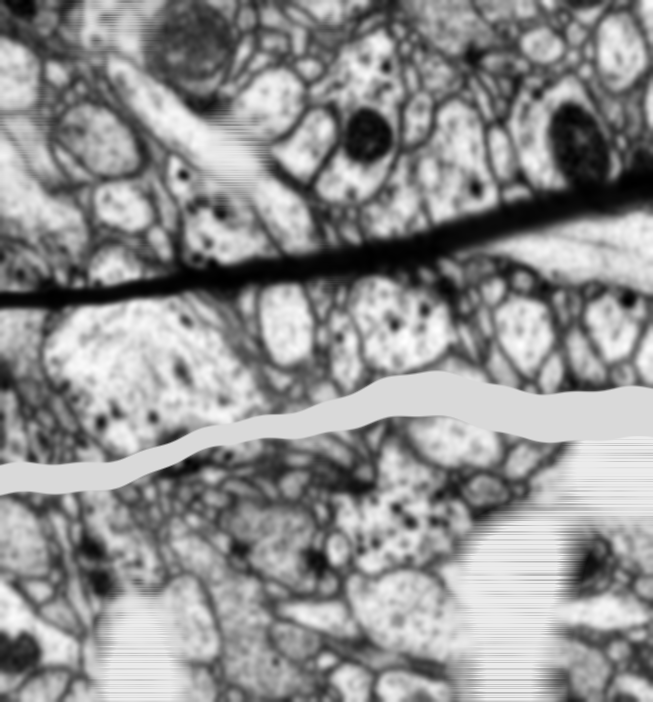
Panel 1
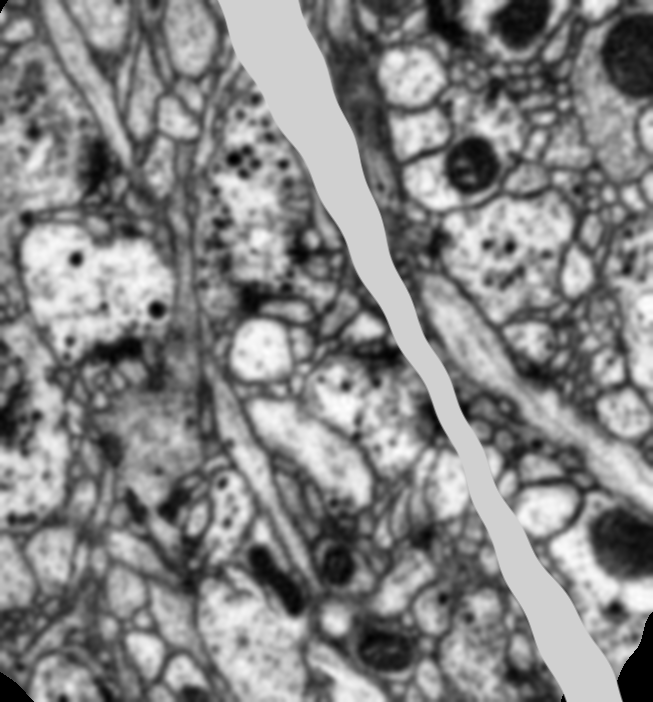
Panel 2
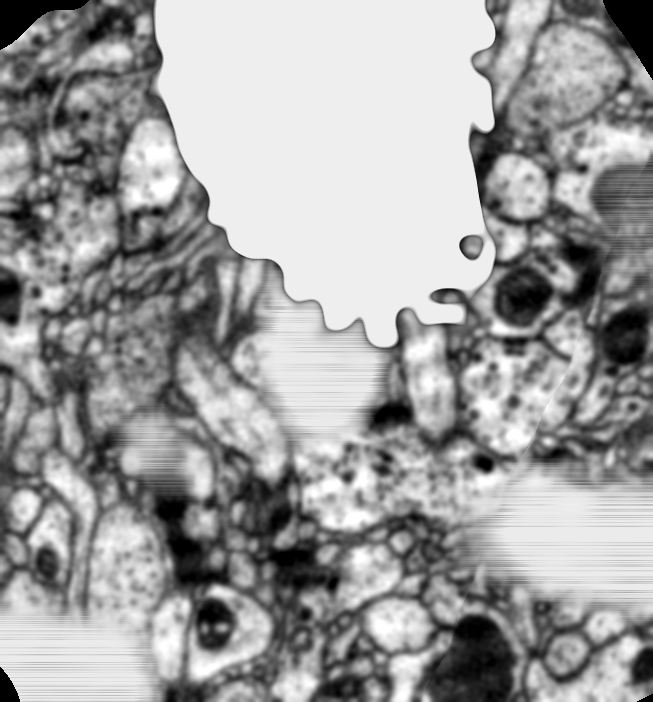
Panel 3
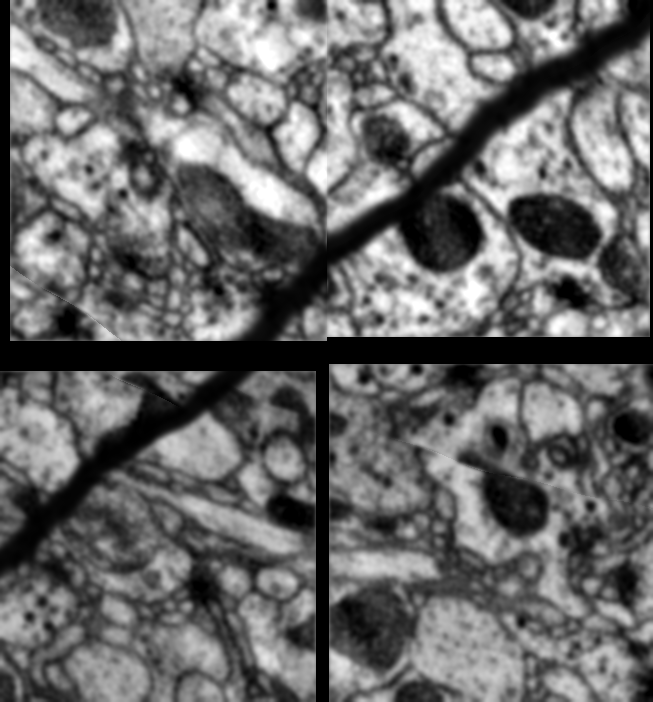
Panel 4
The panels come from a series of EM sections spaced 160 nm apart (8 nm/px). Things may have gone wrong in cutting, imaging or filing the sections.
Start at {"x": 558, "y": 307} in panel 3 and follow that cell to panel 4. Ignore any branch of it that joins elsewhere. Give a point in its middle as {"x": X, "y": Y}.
{"x": 333, "y": 152}

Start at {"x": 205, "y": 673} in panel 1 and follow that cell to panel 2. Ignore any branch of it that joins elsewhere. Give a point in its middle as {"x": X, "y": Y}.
{"x": 4, "y": 582}

